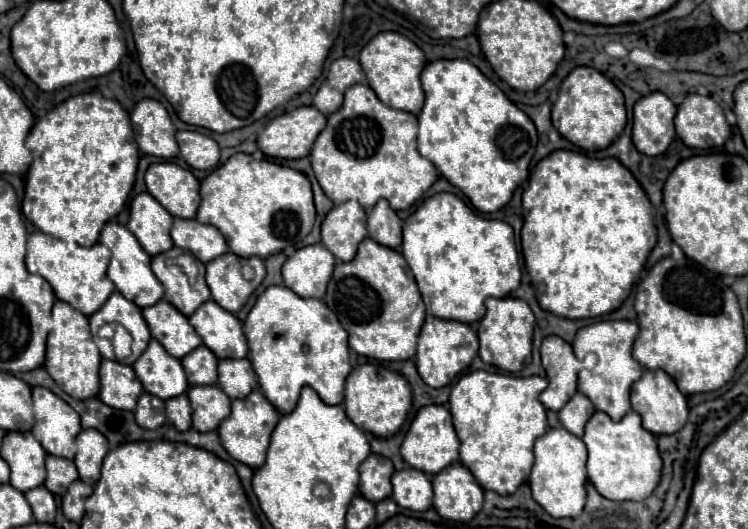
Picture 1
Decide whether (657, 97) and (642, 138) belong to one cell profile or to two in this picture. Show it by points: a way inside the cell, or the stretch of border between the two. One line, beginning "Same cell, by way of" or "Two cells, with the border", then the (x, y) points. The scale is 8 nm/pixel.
Same cell, by way of (639, 109), (640, 131)

